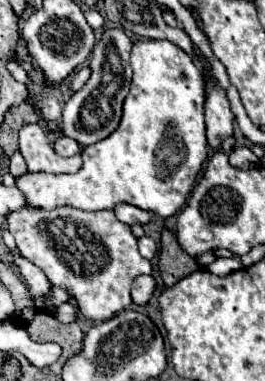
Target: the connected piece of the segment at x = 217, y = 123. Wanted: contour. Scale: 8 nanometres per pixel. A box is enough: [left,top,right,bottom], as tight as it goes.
[199,55,235,149]

